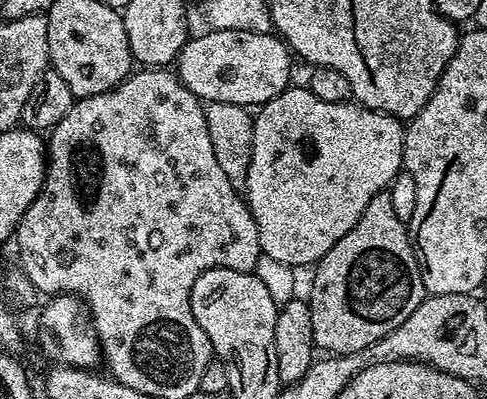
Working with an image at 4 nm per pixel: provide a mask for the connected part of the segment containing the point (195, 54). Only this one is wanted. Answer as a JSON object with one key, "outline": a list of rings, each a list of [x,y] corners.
{"outline":[[[210,28],[209,33],[190,36],[185,46],[179,51],[175,62],[175,72],[178,79],[203,103],[215,105],[244,105],[260,107],[275,99],[290,88],[293,77],[294,54],[288,45],[281,40],[276,32],[252,33],[251,31],[233,29],[221,30]]]}

